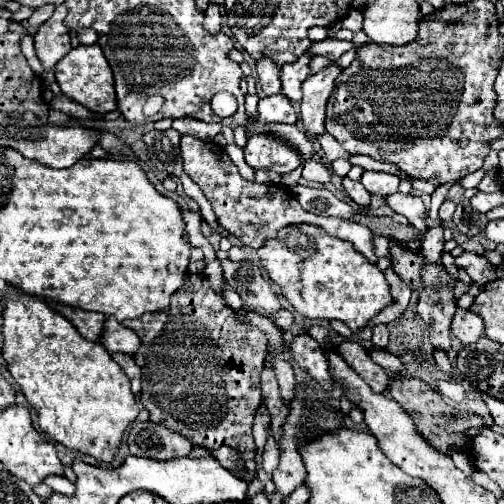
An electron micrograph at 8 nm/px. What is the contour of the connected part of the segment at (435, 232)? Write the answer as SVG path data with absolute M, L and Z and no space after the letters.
M434 226L428 228L428 232L422 238L420 254L428 260L428 264L442 264L442 252L444 252L444 236L442 228Z

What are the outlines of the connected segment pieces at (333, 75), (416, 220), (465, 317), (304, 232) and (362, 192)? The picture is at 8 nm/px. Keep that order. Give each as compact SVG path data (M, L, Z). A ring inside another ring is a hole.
M336 60L330 62L330 66L322 68L314 76L308 76L302 84L302 102L300 102L300 118L304 124L306 134L316 140L320 134L324 134L324 116L326 116L326 102L334 90L336 78L342 74L342 68Z
M396 192L396 194L390 194L384 198L386 204L396 212L396 214L402 214L408 218L408 222L418 228L418 230L426 230L426 212L424 212L424 204L418 196L404 196L402 192Z
M458 308L452 318L452 332L460 338L462 344L472 344L482 336L484 322L480 314L472 312L470 308Z
M292 224L288 228L282 228L276 238L266 240L262 248L258 248L258 256L262 260L262 266L266 268L272 282L276 282L282 290L282 294L288 298L288 302L294 306L296 312L300 312L306 318L314 320L340 320L344 322L352 332L362 330L368 326L368 322L382 312L384 308L394 304L394 298L390 294L390 286L384 278L384 272L366 260L364 254L360 254L352 242L338 240L328 236L324 230L310 226L310 224Z
M348 176L342 178L342 186L348 192L348 196L358 204L358 206L368 206L370 204L370 194L368 190L358 182L358 180L350 180Z

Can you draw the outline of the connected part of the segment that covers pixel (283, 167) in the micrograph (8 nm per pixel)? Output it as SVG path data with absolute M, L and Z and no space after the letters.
M272 132L252 136L244 148L244 158L252 168L274 170L278 174L292 172L302 164L302 154Z

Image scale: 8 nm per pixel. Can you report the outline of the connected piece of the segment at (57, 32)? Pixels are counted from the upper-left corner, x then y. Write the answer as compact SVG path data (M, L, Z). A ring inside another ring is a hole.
M60 4L52 18L48 18L34 36L36 42L36 54L42 62L44 70L54 70L54 66L70 52L70 34L68 28L64 26L66 18L66 4Z

